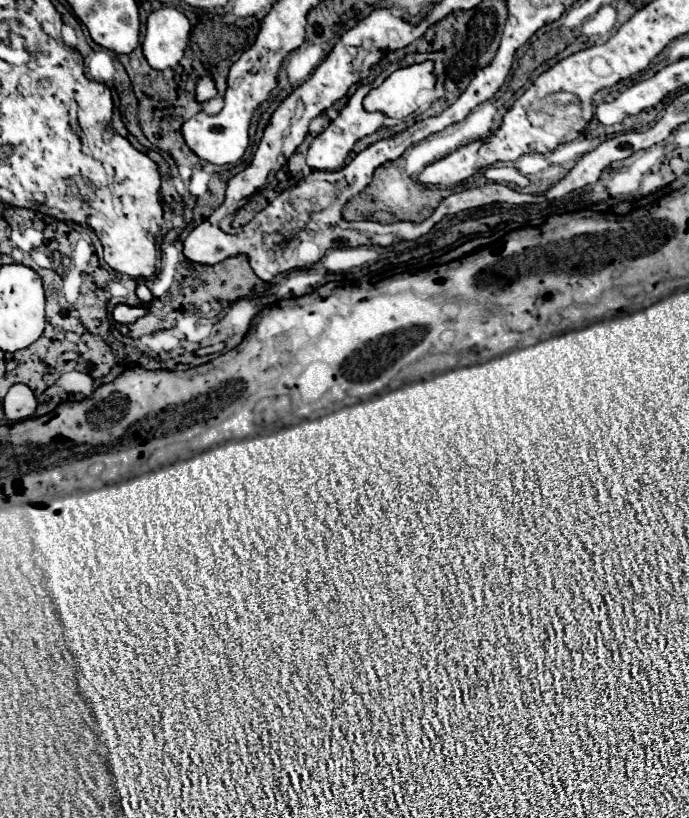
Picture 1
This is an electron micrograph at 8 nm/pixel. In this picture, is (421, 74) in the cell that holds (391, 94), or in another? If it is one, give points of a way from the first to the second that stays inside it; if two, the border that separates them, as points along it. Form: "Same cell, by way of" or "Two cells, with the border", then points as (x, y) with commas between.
Same cell, by way of (406, 89)

